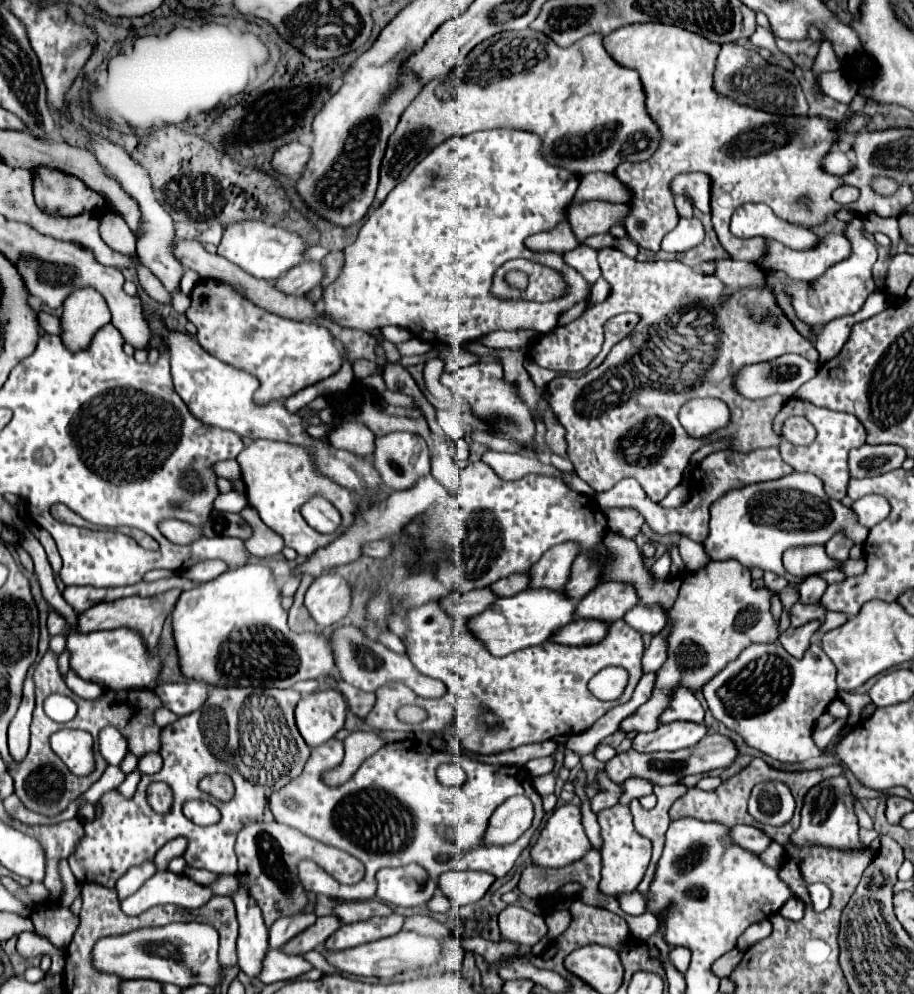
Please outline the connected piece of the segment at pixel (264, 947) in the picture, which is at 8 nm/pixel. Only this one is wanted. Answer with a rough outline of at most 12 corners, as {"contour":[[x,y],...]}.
{"contour":[[242,886],[232,896],[240,924],[238,966],[258,978],[268,928]]}

